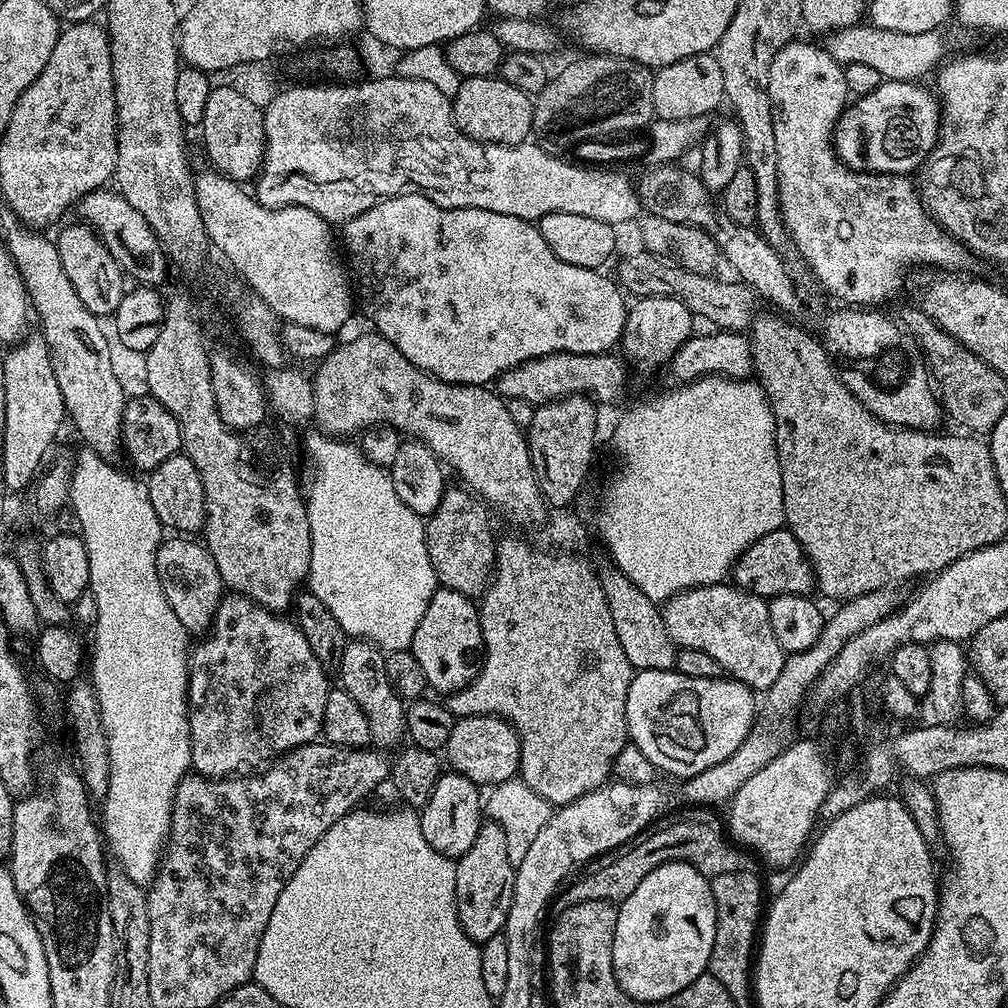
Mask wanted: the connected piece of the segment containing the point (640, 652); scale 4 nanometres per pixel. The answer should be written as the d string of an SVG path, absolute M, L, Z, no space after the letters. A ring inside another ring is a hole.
M606 564L599 567L598 575L605 591L606 602L610 605L613 615L614 630L622 650L626 653L633 669L673 669L678 651L673 640L666 632L665 620L661 607L648 598L638 586L627 578L616 566Z

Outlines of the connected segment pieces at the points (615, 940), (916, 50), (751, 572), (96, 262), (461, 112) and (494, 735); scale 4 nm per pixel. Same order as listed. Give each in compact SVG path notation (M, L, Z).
M668 861L664 865L658 866L657 869L651 870L650 874L646 874L646 878L643 878L642 882L638 882L638 886L634 888L630 896L619 901L618 904L616 925L612 931L612 965L614 966L614 974L616 975L616 981L620 989L627 996L634 998L638 1002L642 1002L645 1006L650 1006L659 1000L669 1000L671 996L677 996L679 992L686 990L686 986L690 986L690 982L694 982L709 971L708 963L710 962L715 942L715 922L716 907L714 906L712 885L710 880L702 875L702 873L699 873L694 866L688 865L684 861Z
M861 22L850 28L839 28L837 32L827 33L823 37L822 46L830 58L837 60L841 66L859 62L878 70L881 81L920 82L923 76L931 77L945 63L949 52L944 34L940 30L926 34L898 34L898 30L882 30L873 28L871 23Z
M787 527L770 530L770 534L762 534L762 538L754 542L754 546L747 548L736 559L730 576L737 588L765 598L808 596L816 588L816 576L812 572L812 564L802 550L798 538L794 538L794 534L788 531Z
M83 222L75 223L54 236L58 258L62 258L62 270L66 270L66 278L70 278L74 294L82 298L82 306L86 306L90 314L101 318L111 317L118 310L126 291L124 271L89 225Z
M499 75L461 79L451 102L453 122L471 140L483 144L522 144L532 136L533 97L518 90L518 86L510 86Z
M462 716L450 730L447 767L470 778L478 786L495 786L513 779L520 771L520 739L515 728L500 716Z

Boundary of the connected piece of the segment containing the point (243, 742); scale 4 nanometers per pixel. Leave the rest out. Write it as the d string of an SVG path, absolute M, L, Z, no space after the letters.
M239 594L225 595L220 601L212 626L206 635L191 645L188 658L188 721L190 722L190 754L192 755L192 768L199 775L223 778L225 776L247 776L267 765L269 762L281 757L285 752L292 752L307 744L315 744L321 739L324 731L324 715L326 714L326 698L330 691L328 684L329 673L314 658L314 650L310 650L310 642L306 642L306 634L302 634L299 623L287 615L272 612L255 604L248 596Z

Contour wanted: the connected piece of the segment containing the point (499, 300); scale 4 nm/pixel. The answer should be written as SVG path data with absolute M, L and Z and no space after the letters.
M409 190L400 193L399 196L385 196L377 204L370 206L370 210L345 222L342 232L344 232L342 252L346 257L351 279L354 281L359 311L361 308L368 315L369 322L376 327L373 329L387 338L411 364L451 384L488 386L506 370L530 358L542 358L546 354L559 352L587 356L608 354L619 345L620 335L624 332L628 304L619 283L611 275L603 276L605 273L595 268L570 266L562 262L562 258L558 258L558 254L554 254L550 246L546 246L546 238L542 238L539 227L533 221L514 218L510 214L494 214L490 210L477 208L443 208L430 198L426 198L423 192Z

